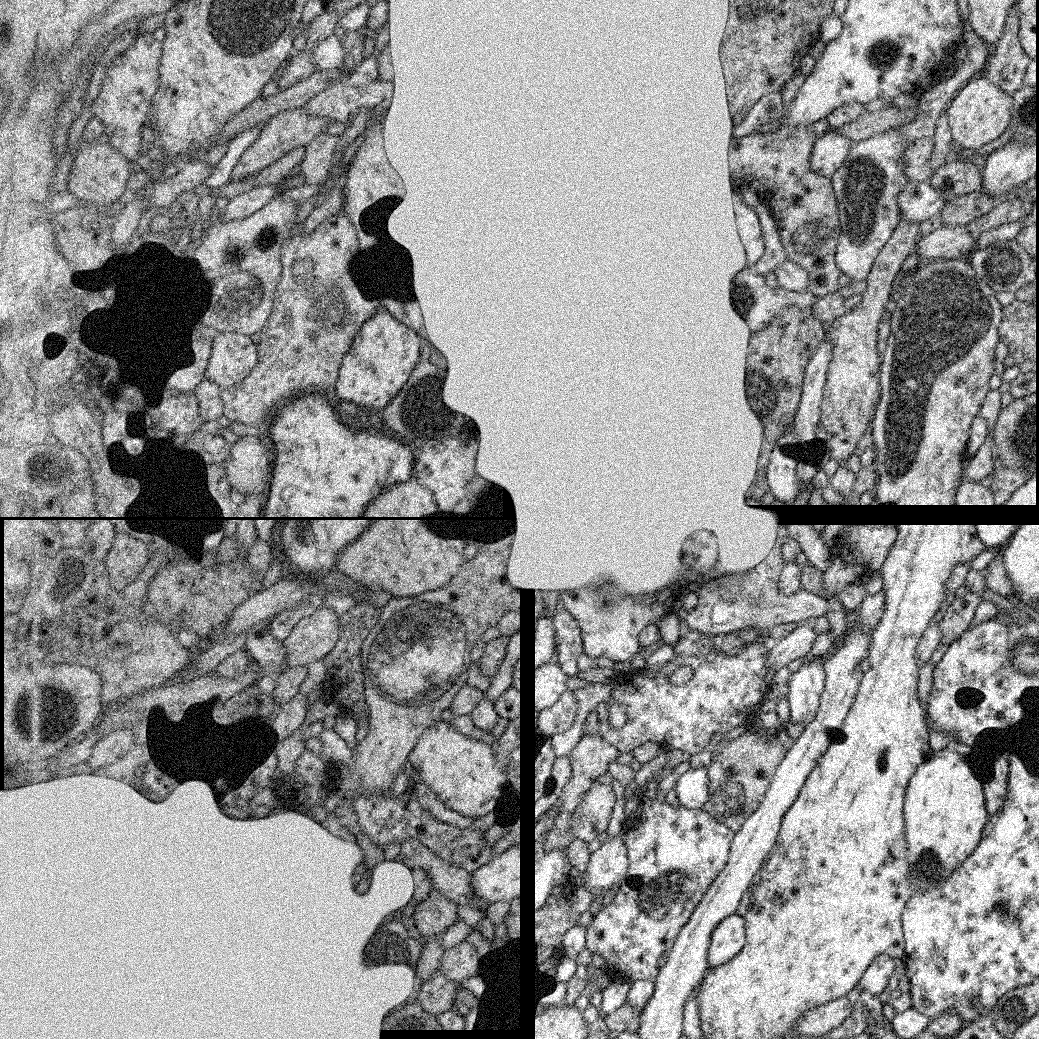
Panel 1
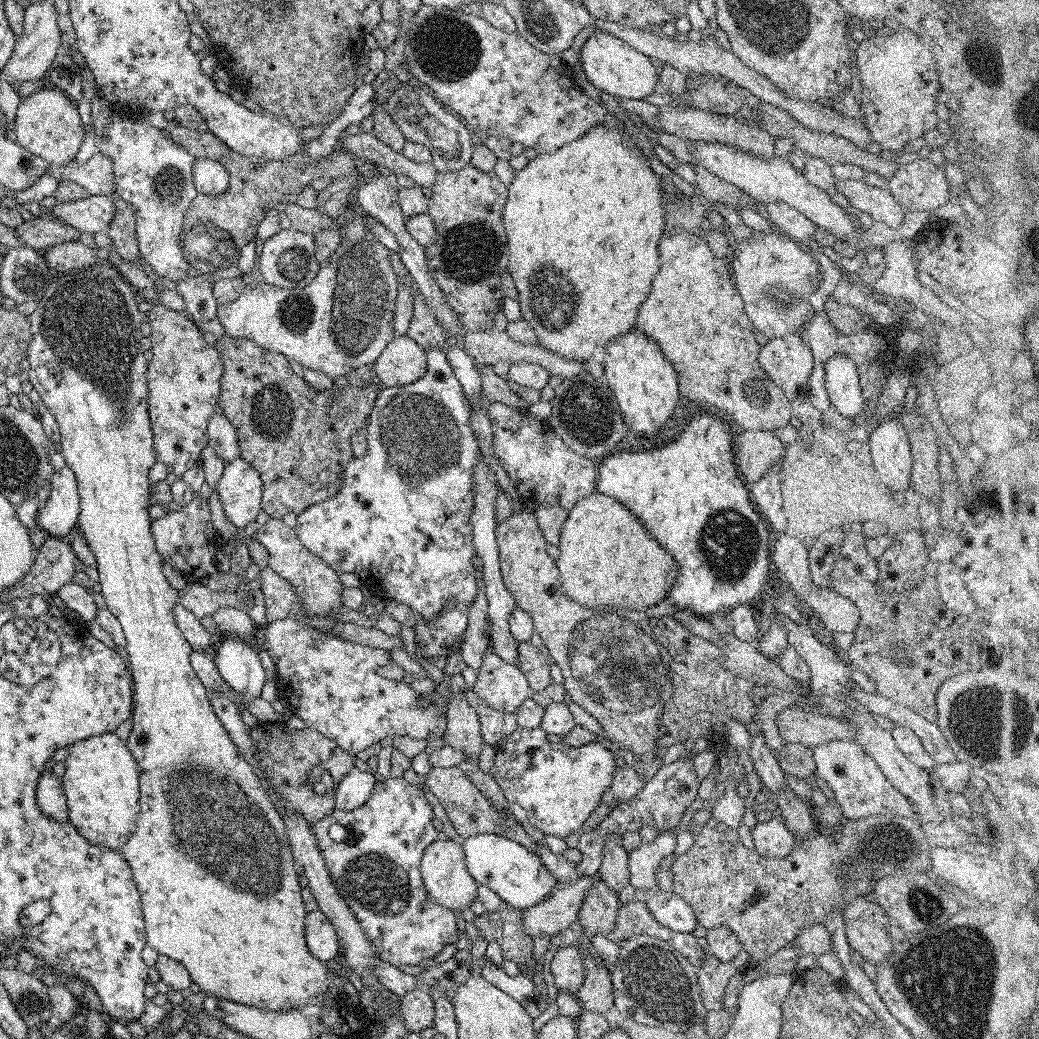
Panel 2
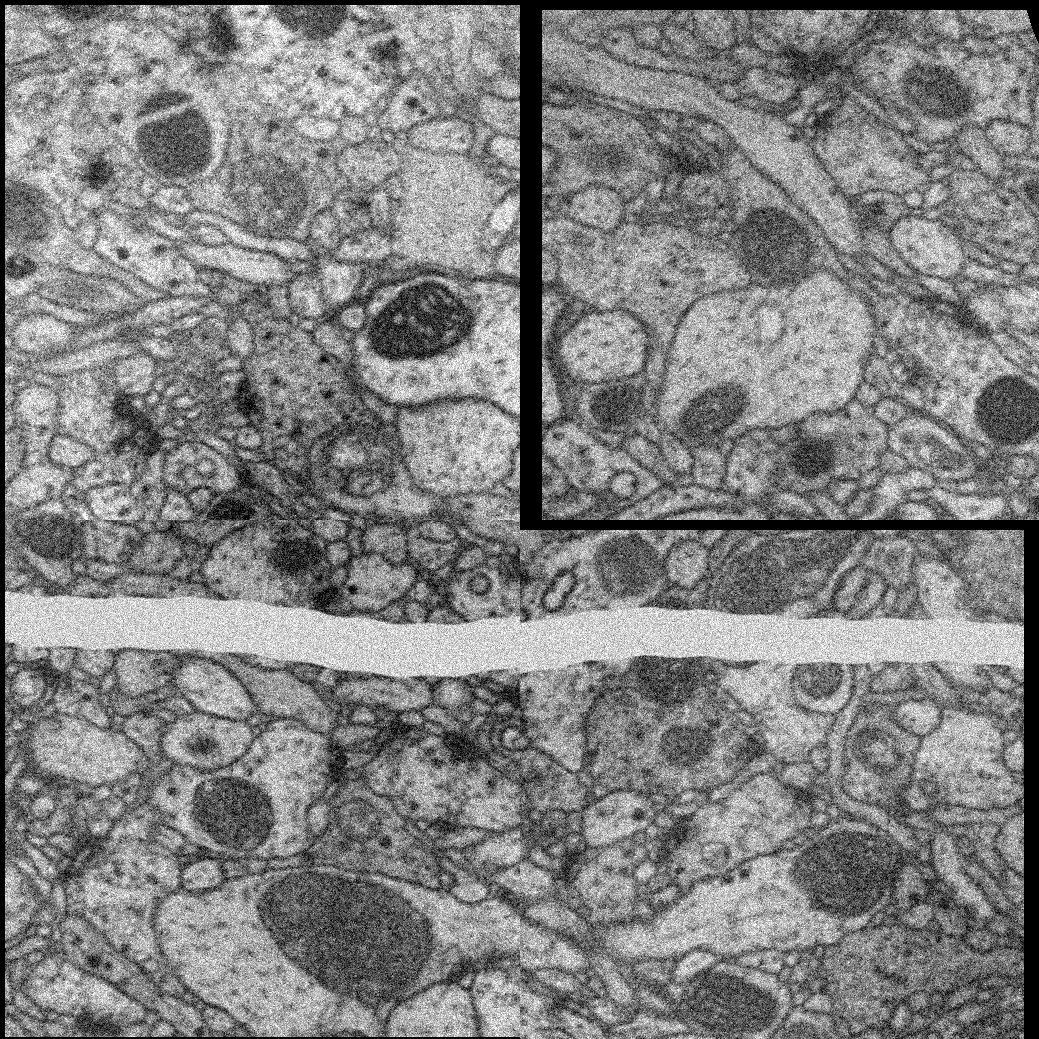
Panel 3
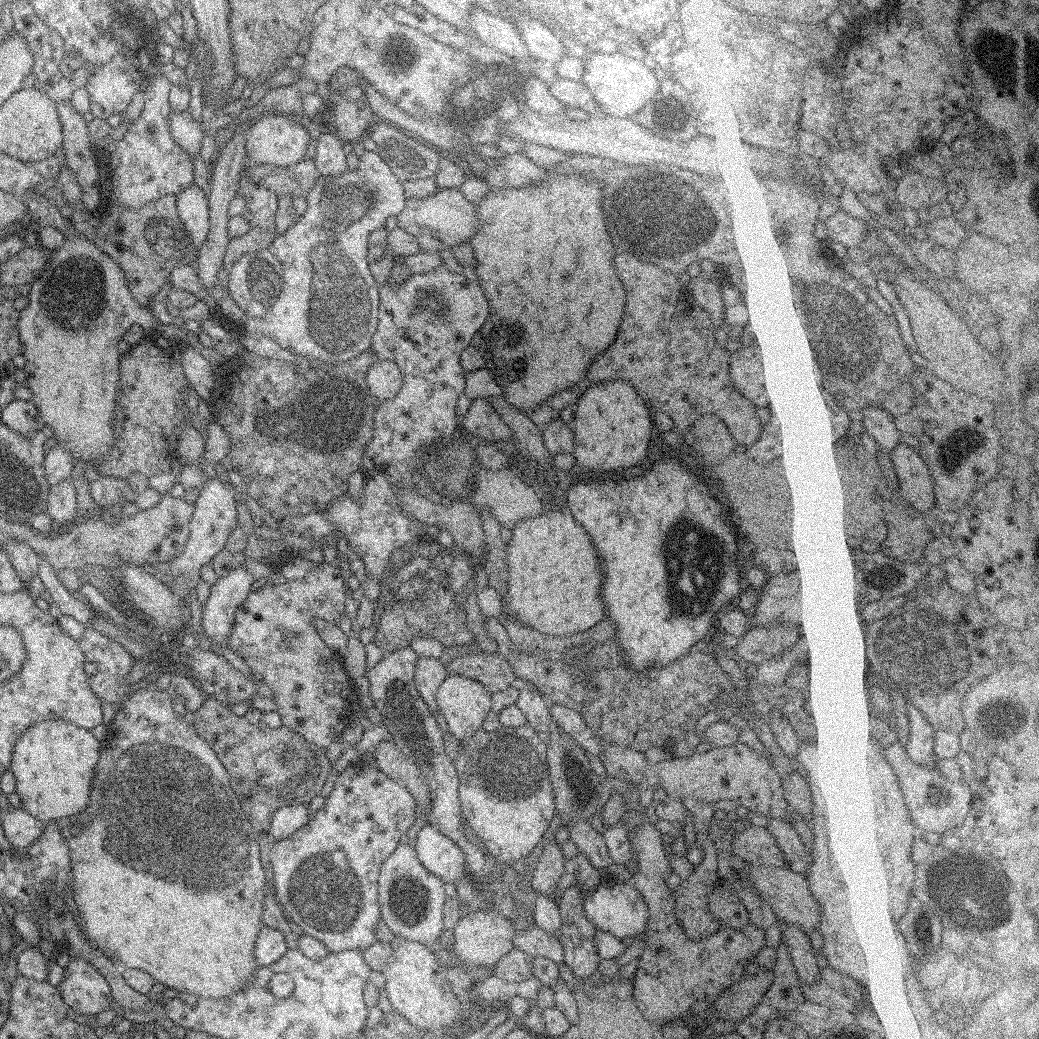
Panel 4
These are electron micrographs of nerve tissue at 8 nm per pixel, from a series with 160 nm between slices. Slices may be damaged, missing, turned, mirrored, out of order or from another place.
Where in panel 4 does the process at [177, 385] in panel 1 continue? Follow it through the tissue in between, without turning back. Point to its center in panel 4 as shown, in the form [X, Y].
[878, 423]

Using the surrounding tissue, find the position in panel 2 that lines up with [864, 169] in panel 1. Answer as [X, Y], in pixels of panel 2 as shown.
[170, 184]

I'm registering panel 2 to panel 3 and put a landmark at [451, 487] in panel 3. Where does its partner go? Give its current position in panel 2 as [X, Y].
[554, 584]

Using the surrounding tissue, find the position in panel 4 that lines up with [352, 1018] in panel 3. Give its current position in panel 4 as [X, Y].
[100, 850]

